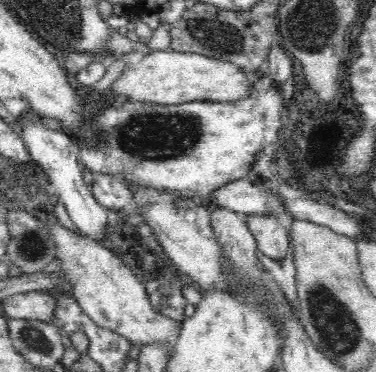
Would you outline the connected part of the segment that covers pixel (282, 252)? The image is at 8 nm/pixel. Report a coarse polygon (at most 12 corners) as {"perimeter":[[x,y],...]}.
{"perimeter":[[250,214],[257,248],[274,260],[288,254],[290,237],[277,217]]}

